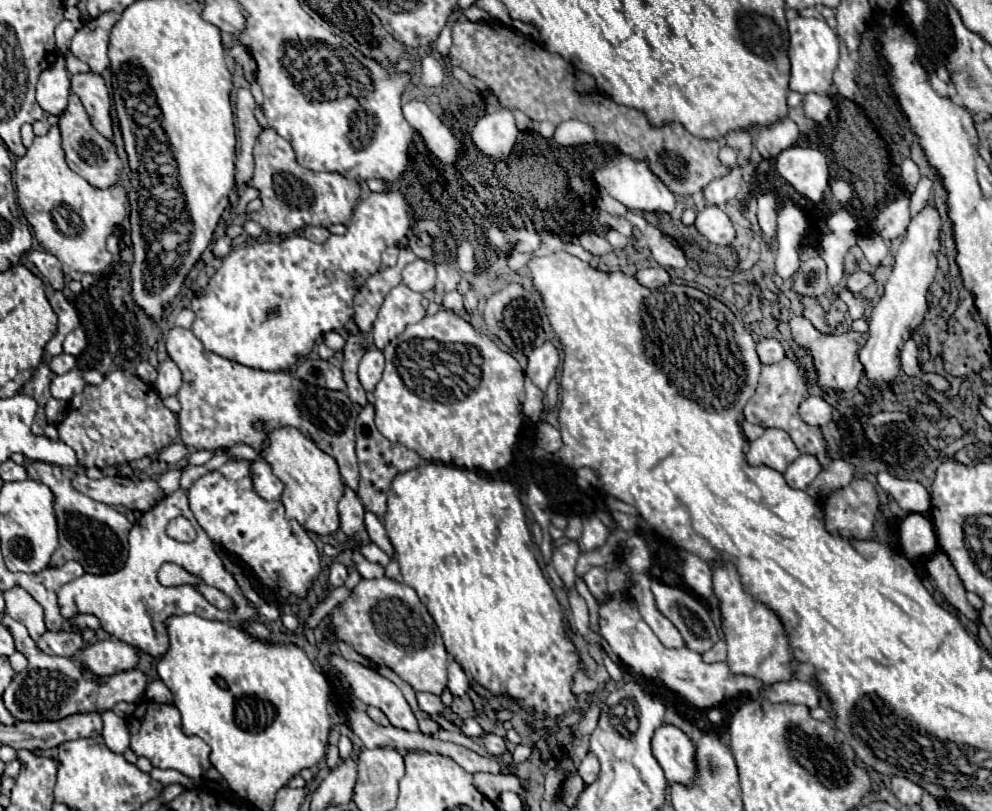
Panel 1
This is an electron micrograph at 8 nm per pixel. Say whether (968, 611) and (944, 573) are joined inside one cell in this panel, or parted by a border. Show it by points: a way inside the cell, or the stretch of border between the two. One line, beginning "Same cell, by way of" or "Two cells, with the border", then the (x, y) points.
Same cell, by way of (947, 589)

